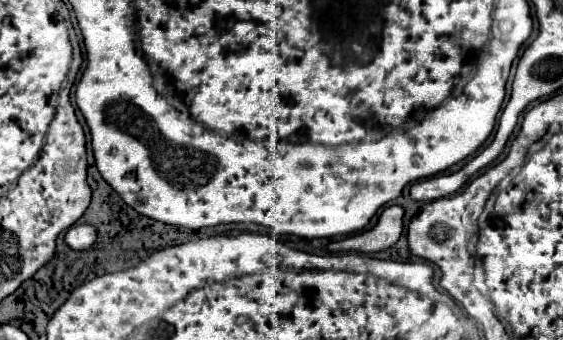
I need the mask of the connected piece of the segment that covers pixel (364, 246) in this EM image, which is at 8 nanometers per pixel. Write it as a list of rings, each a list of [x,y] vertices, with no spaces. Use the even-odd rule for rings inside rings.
[[[391,205],[381,213],[381,217],[373,229],[349,235],[341,241],[333,241],[327,245],[327,249],[333,253],[345,253],[345,251],[377,253],[377,251],[383,251],[383,249],[395,245],[397,239],[401,237],[403,215],[405,215],[403,207]]]

